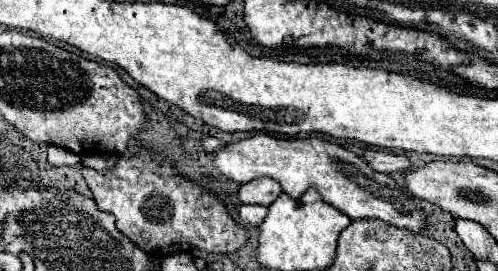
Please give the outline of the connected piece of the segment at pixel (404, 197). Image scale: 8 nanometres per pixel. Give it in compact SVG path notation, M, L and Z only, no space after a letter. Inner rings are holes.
M257 133L255 137L247 137L239 143L225 143L221 149L213 151L213 167L225 179L239 185L261 177L271 177L279 181L283 193L293 199L301 197L309 187L315 187L325 203L331 203L351 219L373 217L413 233L419 233L425 227L423 211L405 187L399 187L395 179L385 173L371 171L365 159L325 139L277 139L269 133Z

